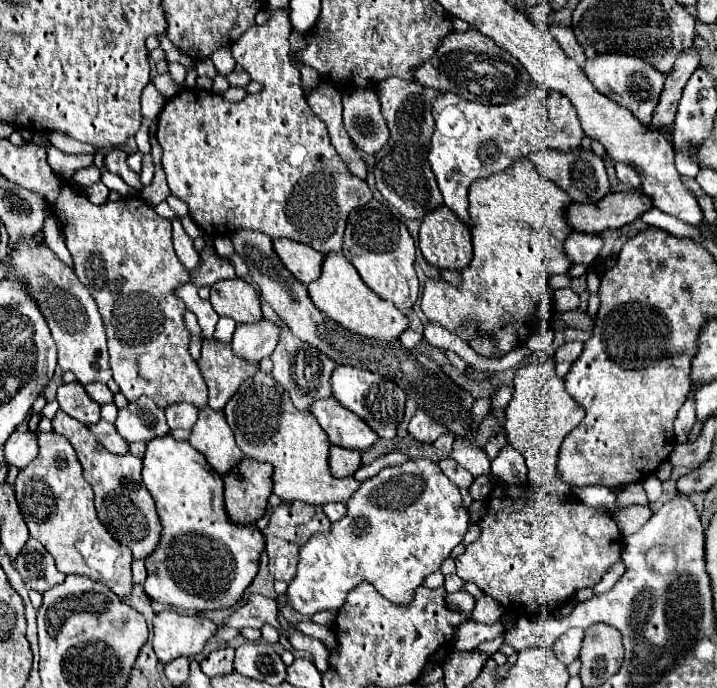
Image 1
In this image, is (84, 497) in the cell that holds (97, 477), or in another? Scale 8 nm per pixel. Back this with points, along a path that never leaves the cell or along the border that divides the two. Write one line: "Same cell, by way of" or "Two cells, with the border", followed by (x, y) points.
Two cells, with the border (53, 430), (66, 437), (72, 444), (77, 460), (80, 460), (84, 479), (92, 485), (98, 519), (118, 543), (131, 549), (133, 559)

